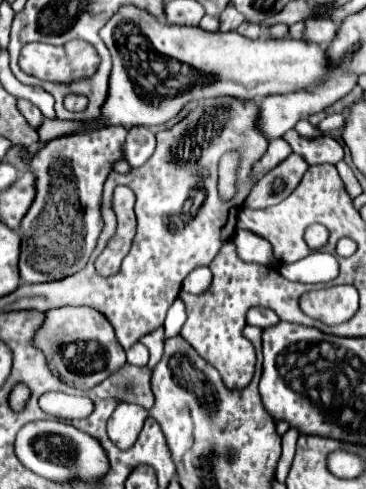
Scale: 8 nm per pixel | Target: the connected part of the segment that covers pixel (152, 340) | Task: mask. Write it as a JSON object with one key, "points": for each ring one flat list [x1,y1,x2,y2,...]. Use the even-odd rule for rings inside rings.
{"points":[[158,327,152,333,140,337,140,343,144,343,150,349,150,361,148,361,150,369,154,369,156,363,160,361,160,357,162,357,162,347,164,347,164,339,162,337,164,337,164,327]]}

